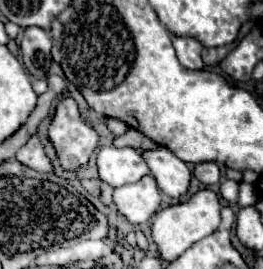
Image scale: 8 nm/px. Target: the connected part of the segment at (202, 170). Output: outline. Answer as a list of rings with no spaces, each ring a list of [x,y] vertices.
[[[198,163],[194,169],[194,175],[204,185],[214,185],[220,181],[220,171],[216,163]]]

